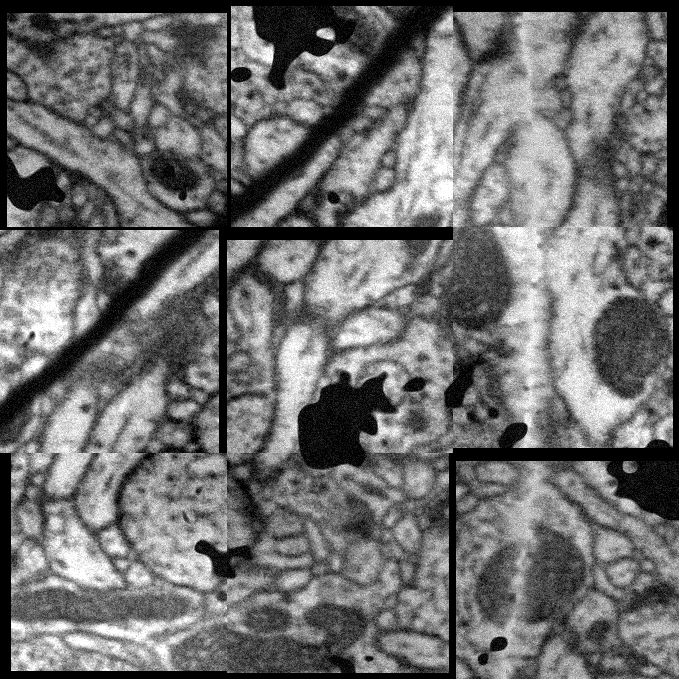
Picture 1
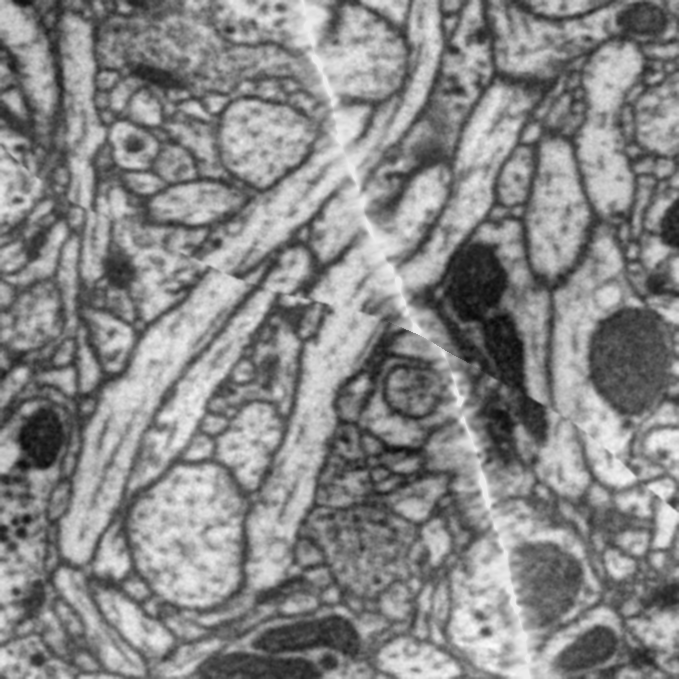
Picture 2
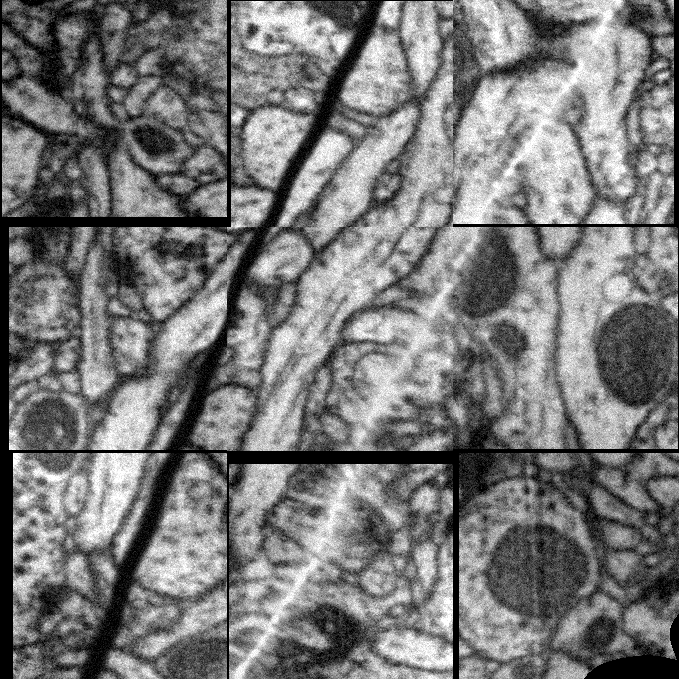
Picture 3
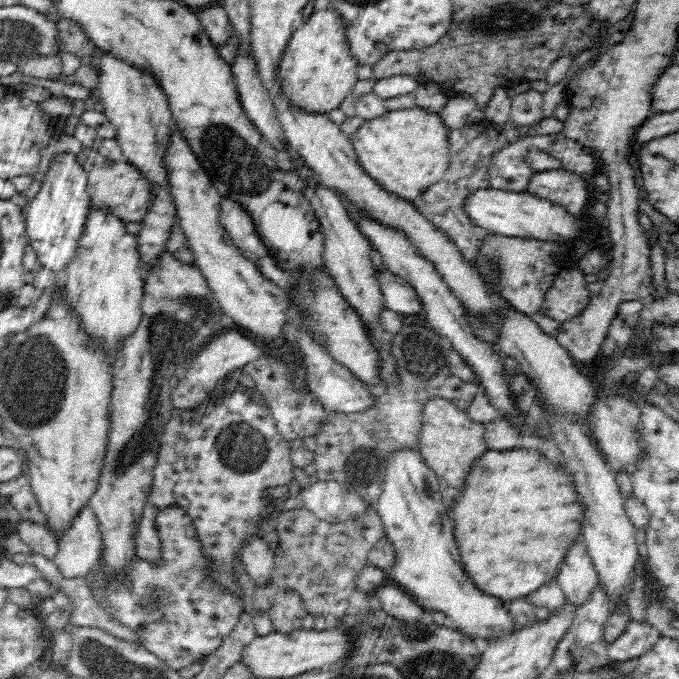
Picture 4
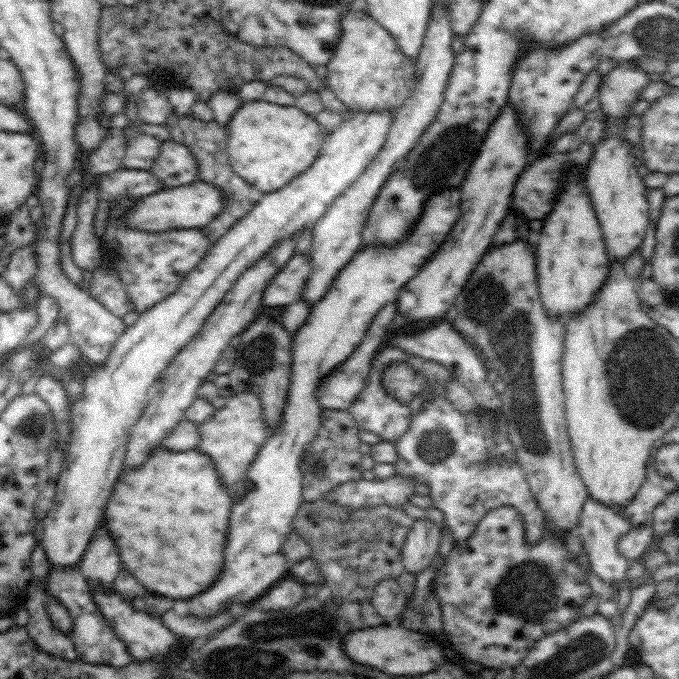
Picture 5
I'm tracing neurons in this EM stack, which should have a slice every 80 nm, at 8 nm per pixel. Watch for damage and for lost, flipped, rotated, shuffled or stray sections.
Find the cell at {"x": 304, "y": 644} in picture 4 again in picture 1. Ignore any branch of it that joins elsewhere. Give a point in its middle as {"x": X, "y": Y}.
{"x": 422, "y": 651}

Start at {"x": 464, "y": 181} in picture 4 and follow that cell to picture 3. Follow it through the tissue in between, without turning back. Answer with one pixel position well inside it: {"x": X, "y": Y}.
{"x": 220, "y": 133}

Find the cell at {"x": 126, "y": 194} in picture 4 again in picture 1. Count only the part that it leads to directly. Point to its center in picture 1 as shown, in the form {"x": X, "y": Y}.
{"x": 484, "y": 203}

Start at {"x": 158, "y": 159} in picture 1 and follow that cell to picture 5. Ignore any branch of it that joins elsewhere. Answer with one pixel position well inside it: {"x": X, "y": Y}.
{"x": 142, "y": 152}

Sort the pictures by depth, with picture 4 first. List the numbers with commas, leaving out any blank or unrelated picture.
4, 5, 2, 3, 1

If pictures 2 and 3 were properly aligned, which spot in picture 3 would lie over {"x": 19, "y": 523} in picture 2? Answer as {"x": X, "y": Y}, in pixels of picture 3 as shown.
{"x": 32, "y": 526}

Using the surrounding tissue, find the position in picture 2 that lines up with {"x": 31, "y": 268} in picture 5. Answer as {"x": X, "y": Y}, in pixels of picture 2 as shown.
{"x": 43, "y": 280}

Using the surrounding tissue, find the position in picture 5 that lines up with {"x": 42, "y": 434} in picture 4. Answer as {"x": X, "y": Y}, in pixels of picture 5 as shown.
{"x": 636, "y": 434}

